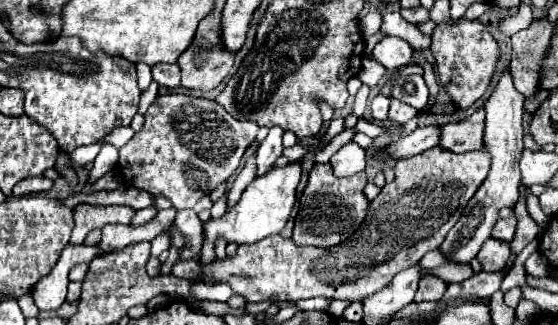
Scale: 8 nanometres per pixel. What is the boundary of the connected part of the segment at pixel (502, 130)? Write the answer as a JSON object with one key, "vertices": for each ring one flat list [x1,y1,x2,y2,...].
{"vertices":[[509,70,503,72,499,78,493,94,485,102,485,112,487,112,487,122,485,122,485,148,491,154,491,168,475,196,469,200,465,206,459,222,453,226,453,230,447,234,445,242,441,244,441,250,453,258,453,262,469,262,481,248,481,244,491,236,491,230,497,222,497,212,499,208,507,206,513,208,513,204,519,200,519,184,521,184,521,174,519,174,519,150,523,148,523,126,521,126,521,116,523,116,523,94,515,90,513,78]]}

